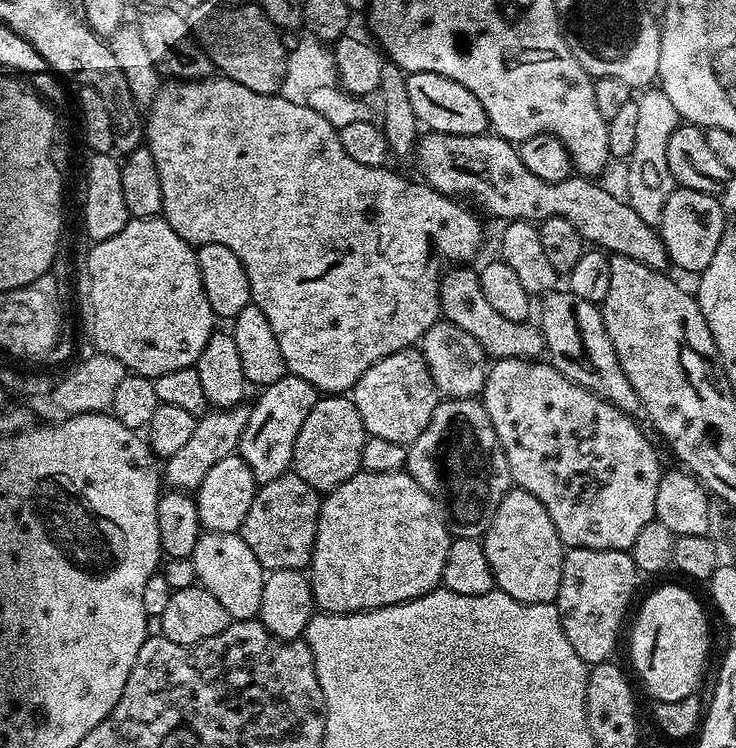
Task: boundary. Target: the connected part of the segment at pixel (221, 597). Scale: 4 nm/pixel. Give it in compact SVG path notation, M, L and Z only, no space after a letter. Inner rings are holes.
M201 531L190 557L199 587L210 590L233 620L255 620L260 615L266 569L254 558L254 550L234 532Z

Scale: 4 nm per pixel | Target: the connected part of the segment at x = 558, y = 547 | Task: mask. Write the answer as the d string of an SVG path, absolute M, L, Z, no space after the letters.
M515 486L509 488L484 531L482 543L499 591L524 604L551 604L555 601L566 545L558 538L558 530L554 530L546 506L542 506L534 494Z

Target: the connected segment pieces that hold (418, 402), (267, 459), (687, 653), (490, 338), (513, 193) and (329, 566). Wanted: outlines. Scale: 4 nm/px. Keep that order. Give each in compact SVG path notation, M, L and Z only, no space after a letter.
M419 347L403 348L370 366L352 387L350 398L362 414L368 436L386 438L405 446L412 444L426 430L438 403L438 393L428 377L428 367Z
M285 374L278 378L278 382L267 385L264 392L256 400L256 405L251 405L248 421L240 435L238 455L244 459L246 466L254 474L257 485L270 482L278 478L292 467L294 442L298 438L298 430L302 430L302 422L306 422L306 414L314 410L318 393L306 378L298 378Z
M668 584L665 588L656 588L644 600L640 613L636 616L636 625L632 628L632 664L640 675L642 683L648 687L651 699L662 702L678 702L697 691L696 687L708 660L708 620L704 617L704 608L696 601L692 592Z
M456 266L443 273L440 277L440 311L443 319L466 330L478 346L482 346L485 357L493 361L509 360L518 358L519 360L535 360L545 355L544 335L540 333L539 327L535 323L525 322L515 324L510 322L510 318L502 318L490 302L486 302L486 294L482 294L480 285L480 273L472 266Z
M425 131L419 137L415 160L424 175L421 176L423 183L429 188L444 196L463 198L481 213L489 212L497 216L500 222L539 222L551 216L566 218L566 222L573 224L574 230L578 230L585 242L605 253L634 258L657 270L669 267L668 252L660 240L659 231L642 222L642 218L638 218L638 214L634 214L628 205L627 199L620 197L619 200L614 193L596 184L600 182L587 176L569 174L564 180L546 182L538 178L538 174L530 174L530 170L526 170L526 162L522 162L517 145L502 136L459 136Z
M407 470L398 472L366 472L358 471L346 482L342 482L327 493L320 501L320 513L318 514L318 530L316 541L312 551L310 565L310 579L312 582L312 599L315 607L324 614L338 612L369 612L371 608L385 608L391 604L401 604L407 600L416 600L427 592L437 591L442 581L442 566L446 566L446 550L450 543L450 533L442 515L441 505L432 499L432 493L426 491Z

